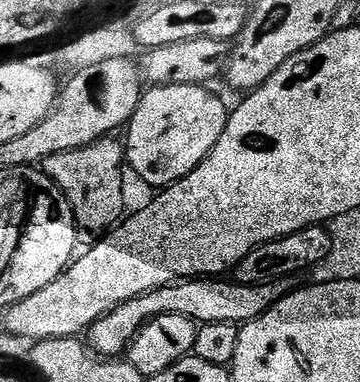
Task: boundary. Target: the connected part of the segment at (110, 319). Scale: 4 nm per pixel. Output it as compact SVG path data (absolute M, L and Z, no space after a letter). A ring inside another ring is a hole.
M221 277L186 279L180 283L169 283L166 287L160 287L151 293L136 295L131 301L127 301L115 309L111 309L103 317L99 317L99 321L95 321L90 325L87 332L88 346L101 357L124 356L126 352L128 352L129 344L132 343L134 337L141 332L141 326L143 326L144 323L151 322L152 319L159 317L160 315L178 315L179 317L187 317L198 325L202 323L235 323L244 325L250 323L252 319L258 319L263 313L270 311L284 295L288 295L295 287L295 283L293 283L294 280L289 277L276 279L274 283L256 284L238 283L236 281L224 283L225 281L226 280Z

